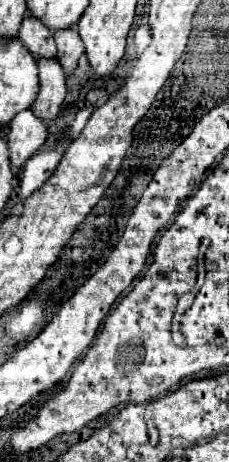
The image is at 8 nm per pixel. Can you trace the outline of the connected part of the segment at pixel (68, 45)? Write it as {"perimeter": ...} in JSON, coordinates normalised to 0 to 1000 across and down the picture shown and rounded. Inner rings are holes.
{"perimeter":[[[258,65],[240,69],[240,95],[249,95],[249,134],[301,165],[336,147],[345,121],[362,117],[362,91],[336,65]]]}

